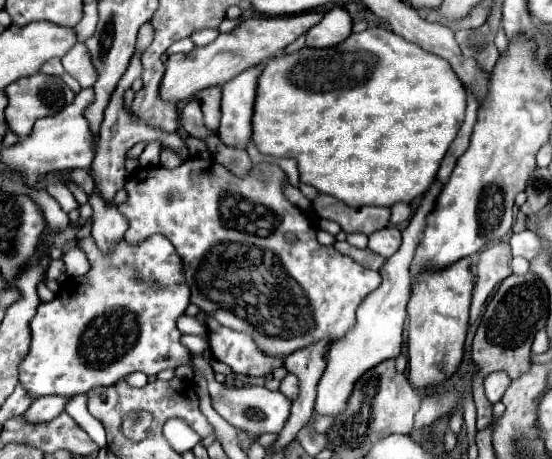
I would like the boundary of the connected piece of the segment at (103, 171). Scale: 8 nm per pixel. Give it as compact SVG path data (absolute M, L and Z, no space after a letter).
M134 53L134 57L130 59L130 67L126 69L124 77L120 79L120 83L118 83L118 87L116 87L112 99L110 99L110 105L108 105L108 109L106 109L106 113L104 113L104 121L102 121L102 129L100 129L100 139L98 139L98 145L96 145L96 157L94 157L90 169L92 169L94 179L96 179L98 193L100 193L106 201L112 201L114 195L116 195L116 191L124 187L126 177L128 177L128 171L124 169L126 153L128 153L128 149L134 147L138 141L146 141L146 143L150 143L150 141L160 141L162 145L178 151L178 153L182 155L182 159L188 157L188 149L186 149L186 145L184 145L184 141L180 139L178 133L168 133L168 131L160 131L158 127L148 127L148 123L138 121L128 109L124 109L124 103L122 103L124 91L130 89L132 83L142 77L142 69L144 69L144 67L142 67L142 61L140 61L140 53Z

